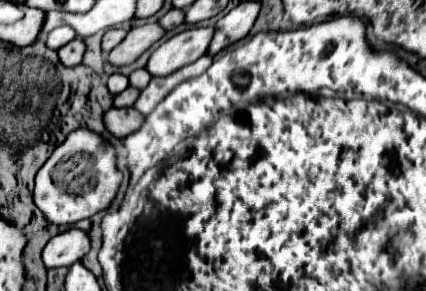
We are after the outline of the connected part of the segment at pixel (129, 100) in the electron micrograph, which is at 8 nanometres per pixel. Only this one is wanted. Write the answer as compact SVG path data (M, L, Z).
M129 86L127 90L123 90L121 94L117 94L117 96L115 96L113 106L117 106L117 108L129 108L129 106L133 106L133 104L135 104L135 100L139 98L139 94L141 94L141 90L139 90L139 88Z

